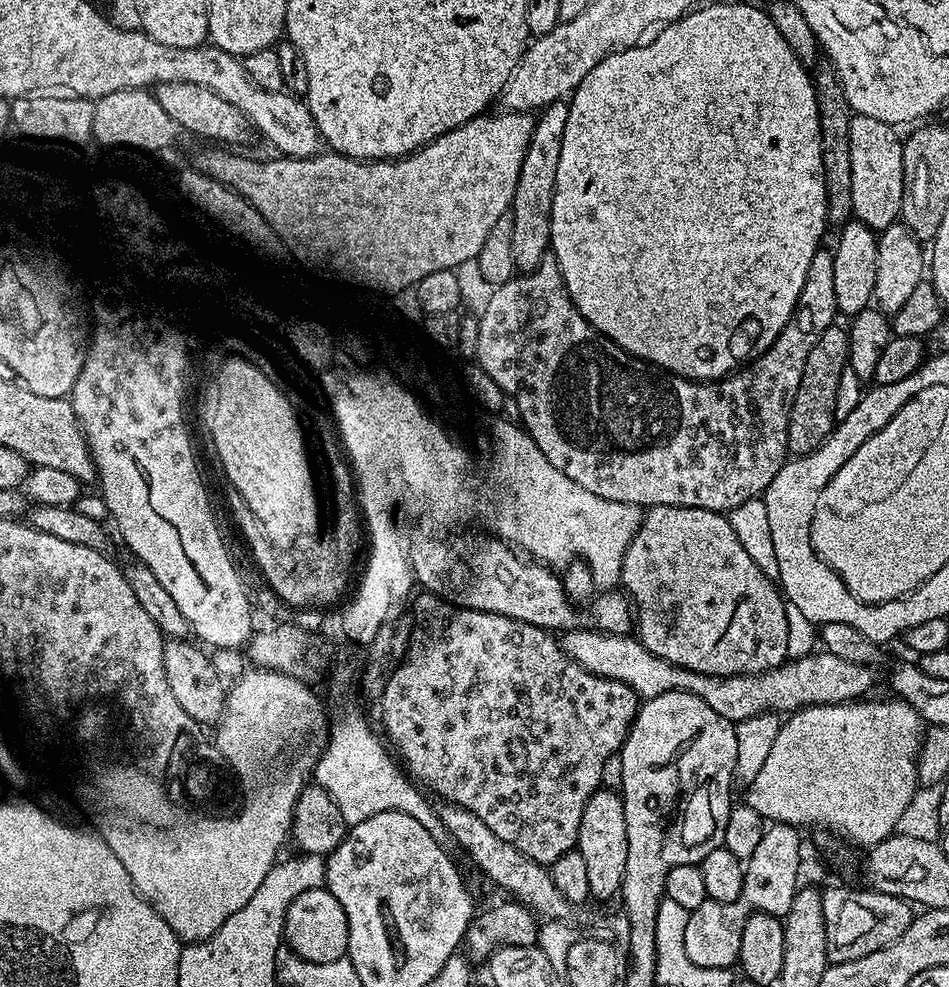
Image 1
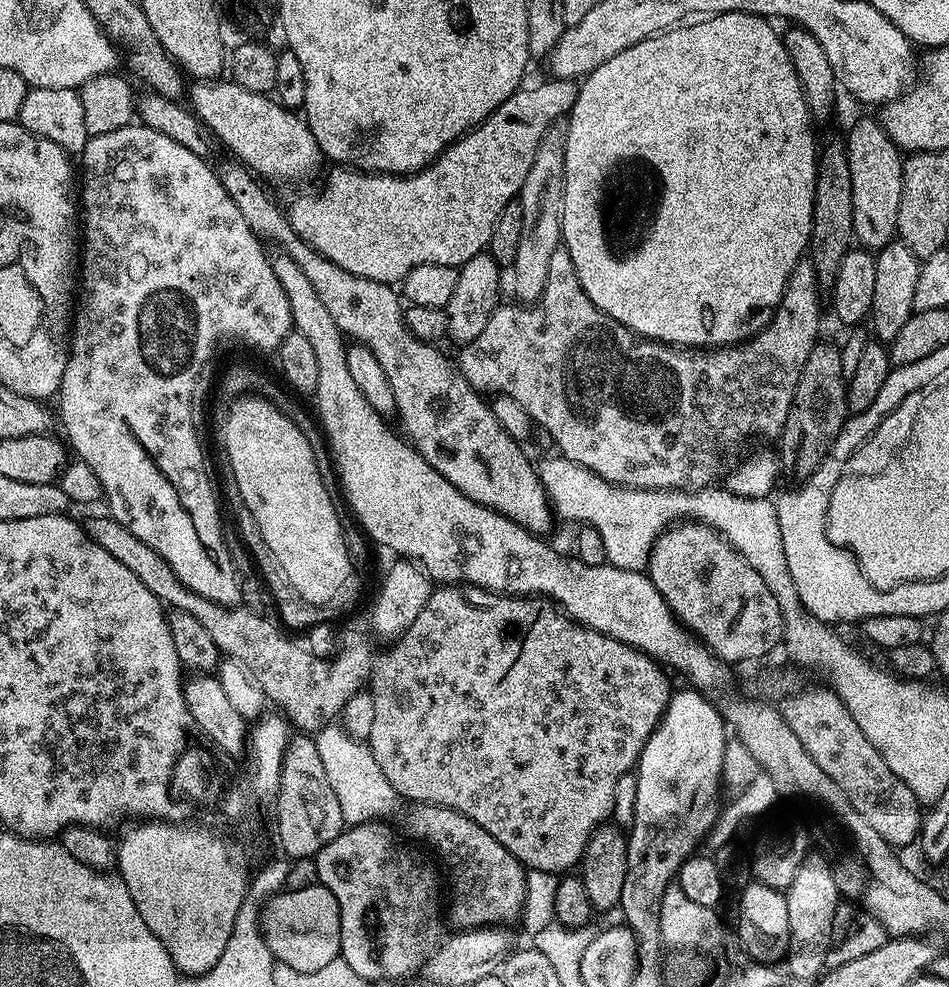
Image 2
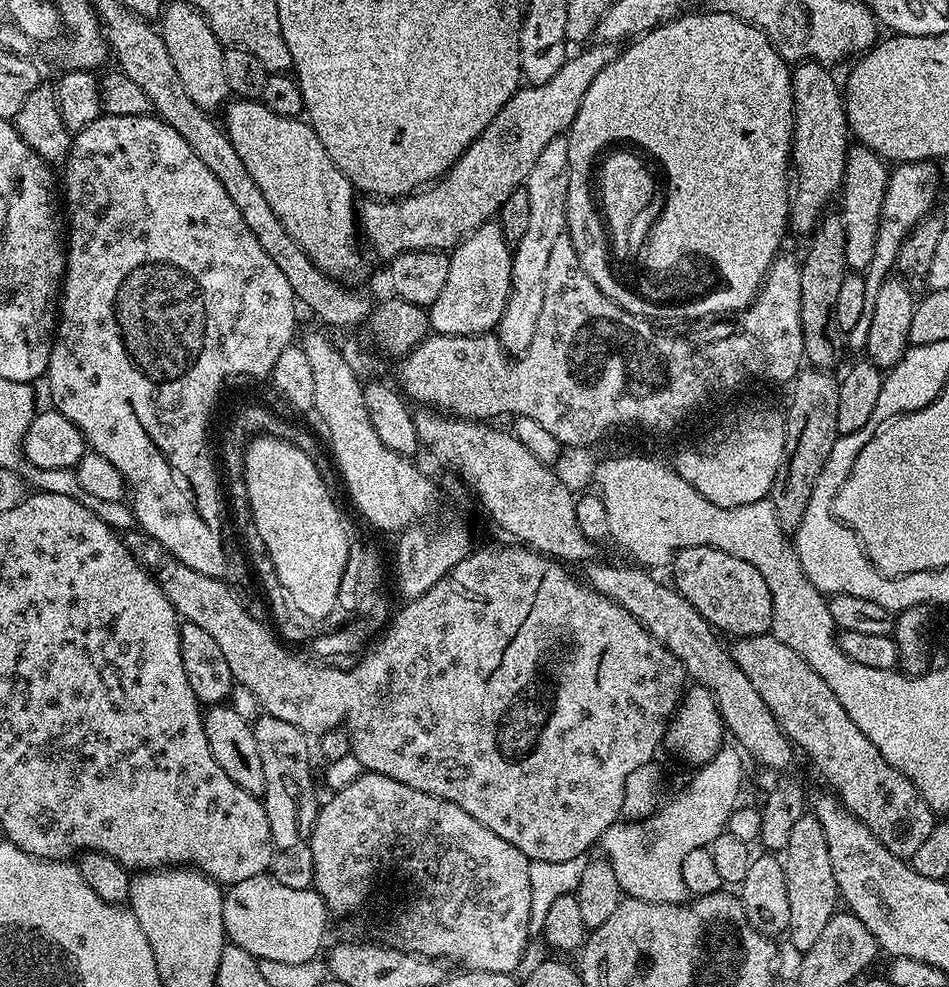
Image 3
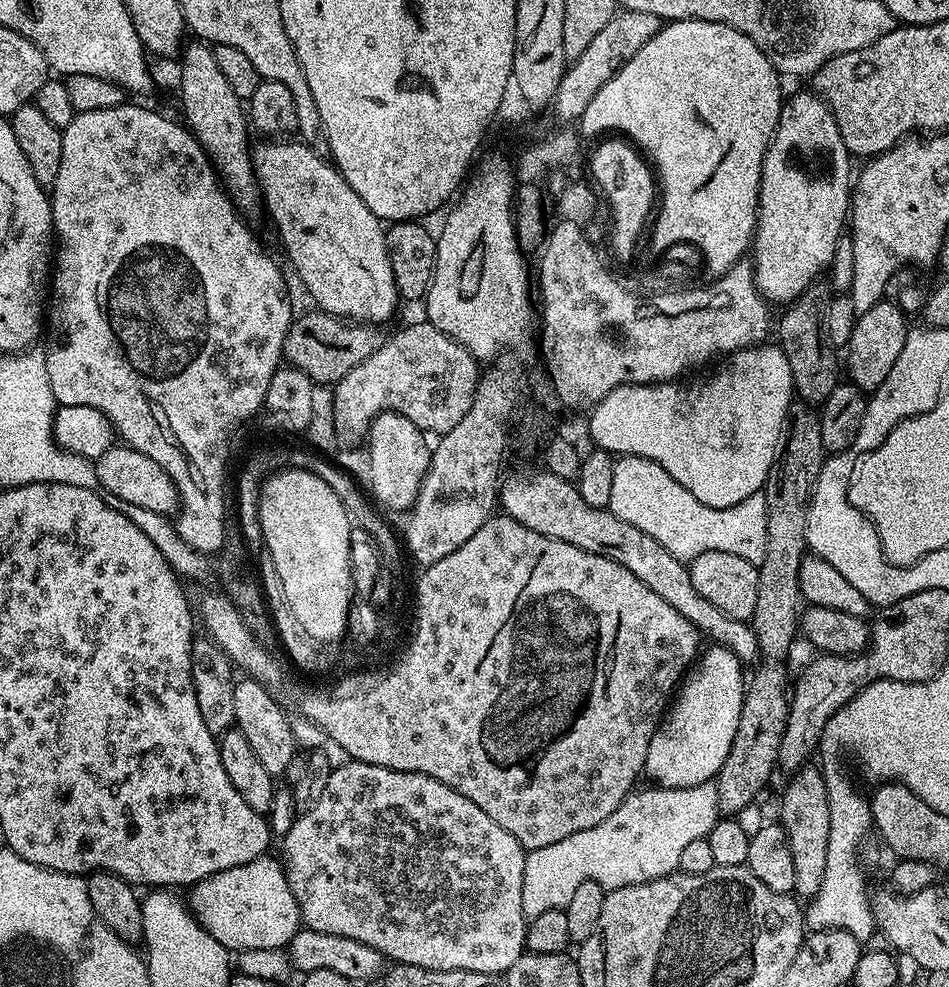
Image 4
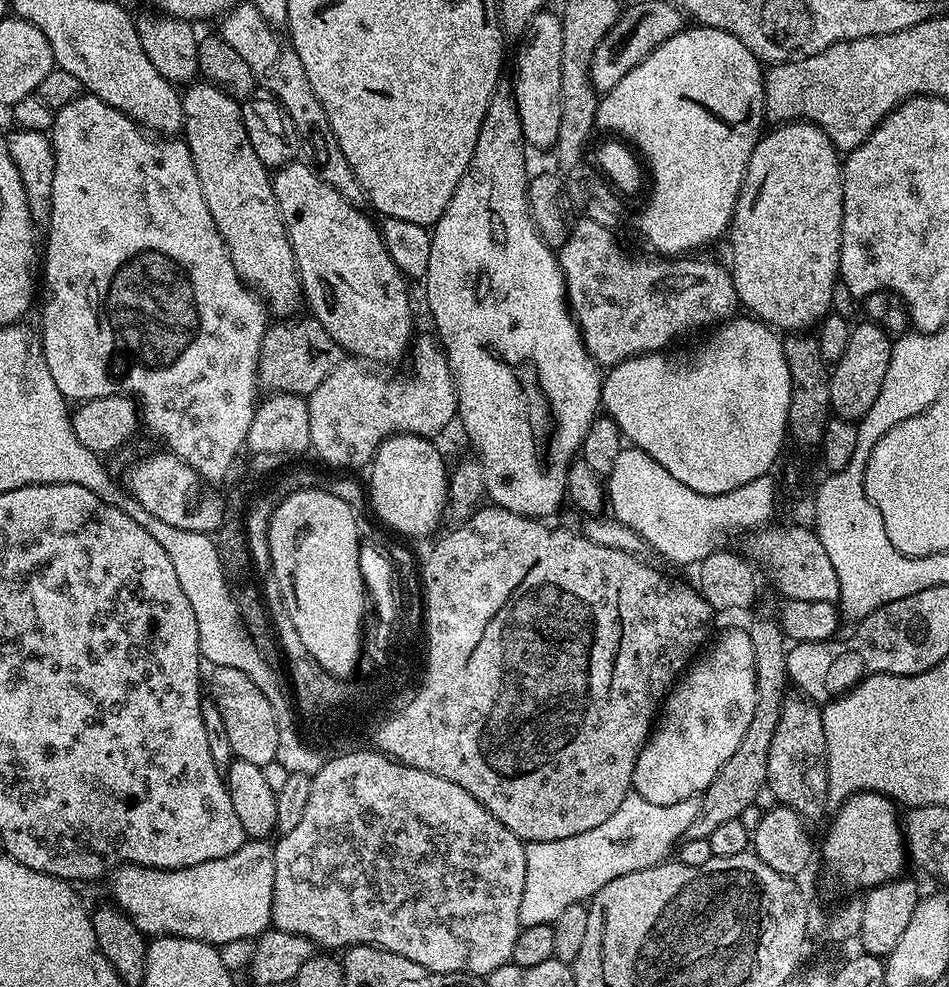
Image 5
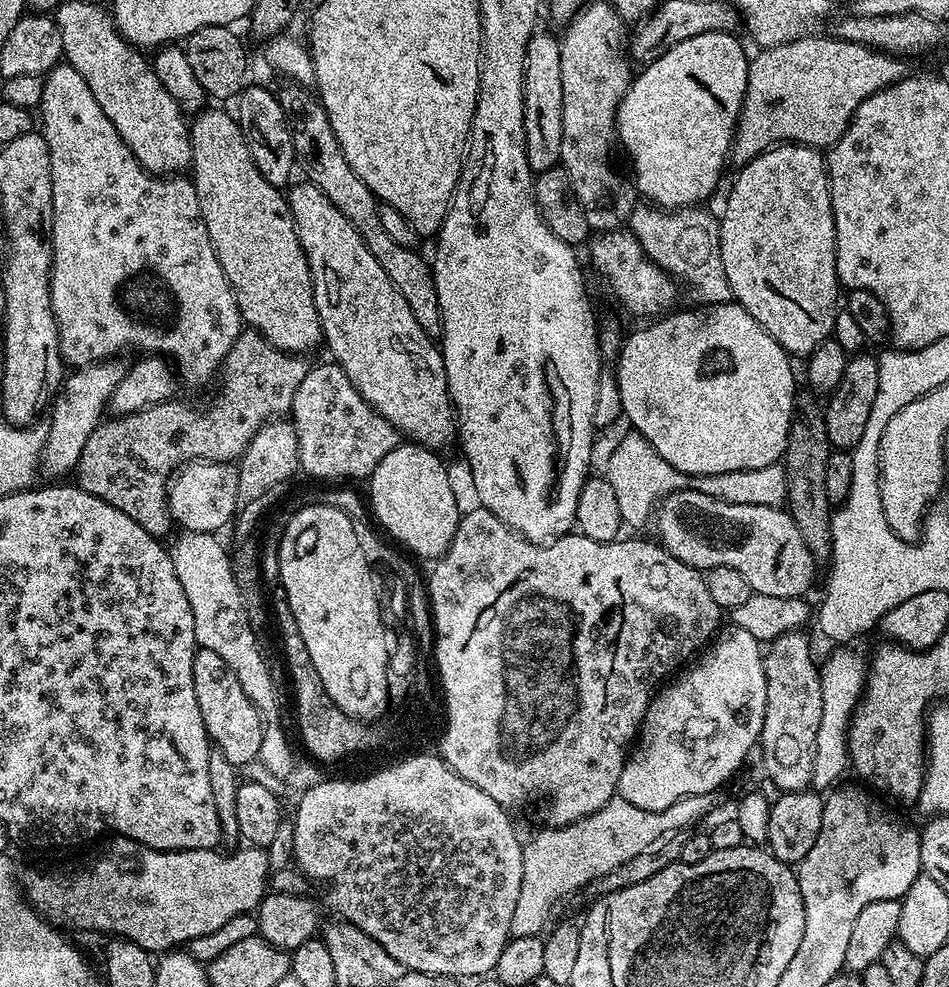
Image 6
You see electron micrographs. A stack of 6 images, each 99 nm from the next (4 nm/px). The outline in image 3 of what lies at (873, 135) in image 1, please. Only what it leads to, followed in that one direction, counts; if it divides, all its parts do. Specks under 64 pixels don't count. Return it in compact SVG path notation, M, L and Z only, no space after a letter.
M853 143L846 154L844 182L838 196L838 215L846 226L846 262L849 269L866 270L874 256L874 242L882 214L882 202L888 185L889 165L874 150L864 144Z

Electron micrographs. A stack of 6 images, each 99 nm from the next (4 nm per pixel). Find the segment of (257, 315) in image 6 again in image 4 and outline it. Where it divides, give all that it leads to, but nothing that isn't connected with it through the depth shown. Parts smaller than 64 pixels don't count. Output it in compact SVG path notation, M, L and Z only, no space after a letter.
M203 42L190 44L183 49L178 60L180 63L180 104L184 107L185 116L183 119L192 135L204 147L204 155L208 157L217 177L222 181L222 187L228 199L237 209L252 208L258 204L258 181L256 170L252 167L250 143L248 144L250 120L246 115L245 105L242 103L242 99L234 94L234 90L231 89L225 75L222 74L218 61L214 59L212 48Z

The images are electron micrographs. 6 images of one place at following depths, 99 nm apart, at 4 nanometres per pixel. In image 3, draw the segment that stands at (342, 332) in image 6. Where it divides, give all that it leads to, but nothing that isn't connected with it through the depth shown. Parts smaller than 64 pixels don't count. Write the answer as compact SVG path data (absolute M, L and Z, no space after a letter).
M233 99L227 105L228 113L222 119L228 138L234 146L243 165L250 172L251 178L258 184L266 202L270 204L278 221L285 227L286 234L298 242L298 246L333 280L352 282L355 276L364 272L364 256L356 245L358 236L358 204L352 201L354 189L352 183L334 166L330 154L326 154L326 146L318 138L311 124L304 118L282 118L282 114L274 114L259 99Z

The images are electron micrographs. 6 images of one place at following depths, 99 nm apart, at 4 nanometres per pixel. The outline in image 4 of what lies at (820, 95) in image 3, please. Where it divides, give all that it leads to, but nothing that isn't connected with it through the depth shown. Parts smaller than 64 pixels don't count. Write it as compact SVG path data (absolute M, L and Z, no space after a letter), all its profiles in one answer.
M815 91L796 92L780 106L776 135L768 144L762 162L760 207L756 213L756 235L752 237L750 260L754 265L756 289L773 305L787 306L799 300L817 283L820 271L831 269L836 247L842 243L850 220L850 201L854 187L853 157L842 142L838 122L830 106Z

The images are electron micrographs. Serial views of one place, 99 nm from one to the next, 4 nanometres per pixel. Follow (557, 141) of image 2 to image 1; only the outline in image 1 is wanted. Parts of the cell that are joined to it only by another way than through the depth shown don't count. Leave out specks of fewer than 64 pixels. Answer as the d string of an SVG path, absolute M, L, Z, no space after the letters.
M567 99L555 100L543 108L522 162L522 174L518 174L518 186L514 190L510 210L514 214L514 262L521 273L533 272L550 252L552 199L556 193L558 158L562 158L562 134L566 134L566 118L570 118Z

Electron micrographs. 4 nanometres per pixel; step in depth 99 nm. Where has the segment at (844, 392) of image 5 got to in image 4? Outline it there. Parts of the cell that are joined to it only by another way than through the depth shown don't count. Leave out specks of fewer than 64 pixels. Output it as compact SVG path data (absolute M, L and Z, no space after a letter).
M881 299L870 310L859 313L856 325L850 334L850 342L846 349L848 355L847 379L852 385L865 394L875 392L882 382L886 382L886 374L890 374L894 362L898 362L898 354L902 354L902 346L906 346L906 338L910 331L909 317L898 306L888 300Z

